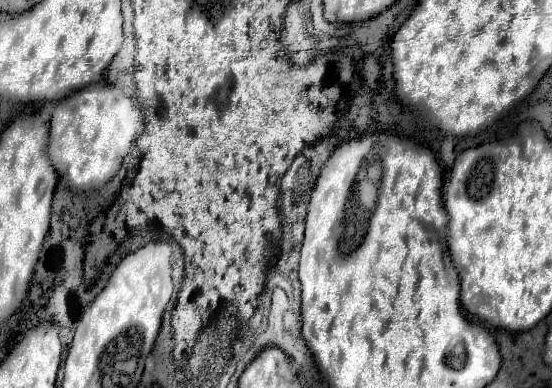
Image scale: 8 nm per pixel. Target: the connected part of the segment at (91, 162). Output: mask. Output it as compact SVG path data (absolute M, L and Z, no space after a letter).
M92 84L56 102L50 120L50 160L72 190L88 192L110 182L142 130L144 114L120 84Z

